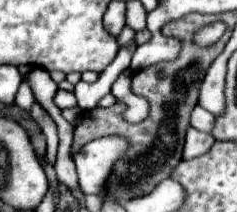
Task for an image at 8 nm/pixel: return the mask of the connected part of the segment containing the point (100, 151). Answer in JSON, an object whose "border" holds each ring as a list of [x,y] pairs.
{"border":[[[101,137],[85,143],[73,155],[81,191],[85,195],[103,193],[107,173],[111,173],[111,165],[115,165],[115,161],[119,161],[125,151],[127,141],[123,141],[123,137]]]}

